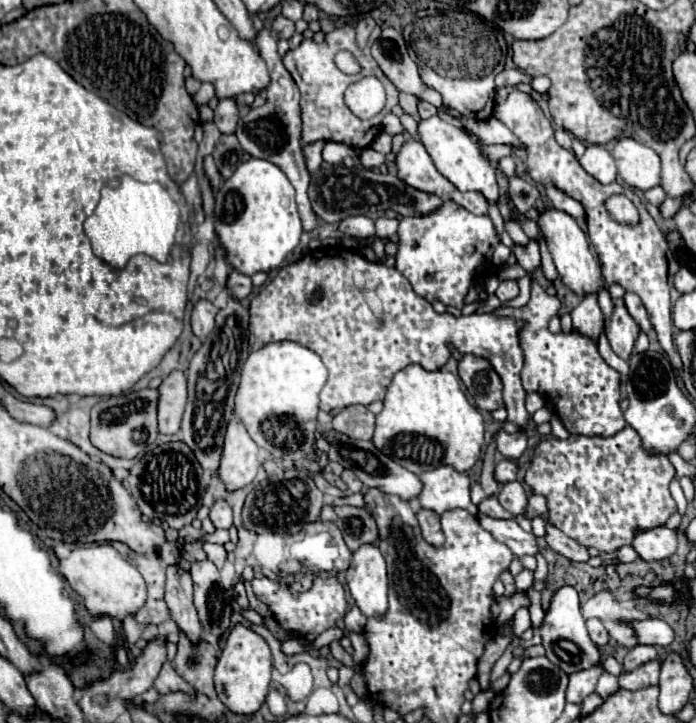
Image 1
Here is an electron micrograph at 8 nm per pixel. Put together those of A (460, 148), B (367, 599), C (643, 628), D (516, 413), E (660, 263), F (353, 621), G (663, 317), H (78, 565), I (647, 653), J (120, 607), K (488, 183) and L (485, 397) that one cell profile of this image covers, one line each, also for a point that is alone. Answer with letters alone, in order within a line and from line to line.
A K
B
C
D
E G
F
H J
I
L

